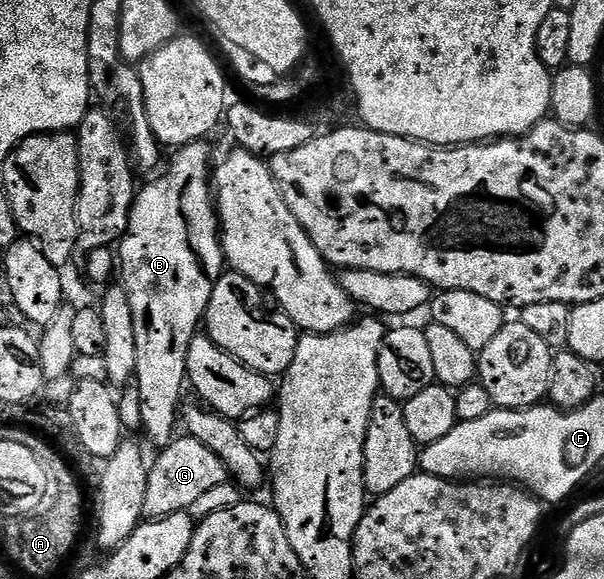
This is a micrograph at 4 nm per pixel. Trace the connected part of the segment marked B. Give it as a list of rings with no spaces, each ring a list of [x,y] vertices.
[[[204,141],[199,143],[187,143],[185,147],[177,147],[171,152],[172,160],[169,161],[168,168],[166,168],[166,163],[163,170],[155,176],[157,179],[154,180],[153,183],[148,183],[145,187],[143,184],[143,186],[137,190],[136,199],[132,203],[128,232],[124,234],[123,239],[121,239],[118,244],[118,279],[126,289],[126,297],[130,297],[130,313],[134,317],[134,349],[138,349],[134,386],[136,394],[140,396],[141,421],[143,423],[142,431],[143,434],[148,434],[149,441],[156,446],[156,449],[167,447],[173,439],[177,438],[178,416],[182,411],[182,398],[180,399],[180,394],[183,393],[184,387],[186,391],[186,380],[188,378],[190,341],[194,341],[198,332],[201,330],[204,315],[210,305],[210,293],[214,293],[214,285],[226,271],[224,247],[220,243],[220,221],[214,202],[214,158],[212,159],[212,151],[207,147],[208,145],[209,144]]]

